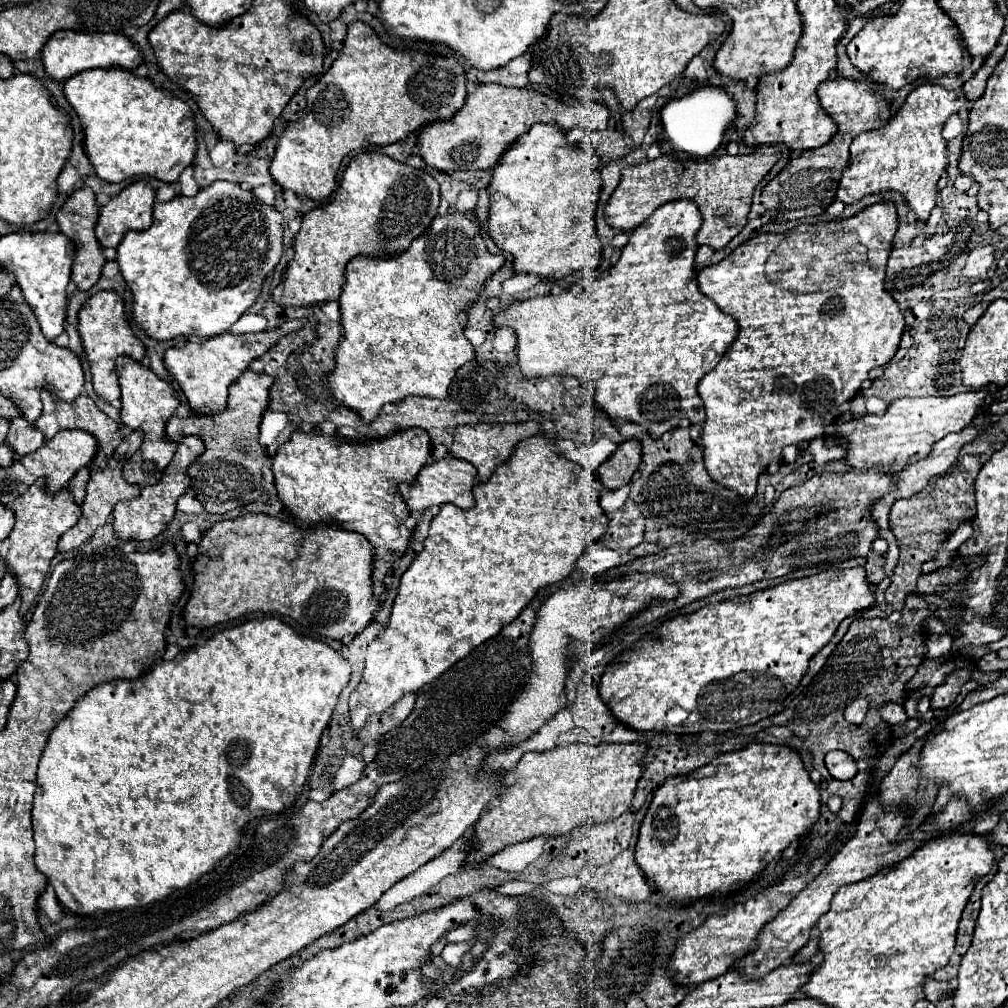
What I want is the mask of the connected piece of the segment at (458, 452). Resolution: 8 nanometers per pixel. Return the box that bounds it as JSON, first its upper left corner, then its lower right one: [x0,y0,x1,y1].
[451,421,539,481]

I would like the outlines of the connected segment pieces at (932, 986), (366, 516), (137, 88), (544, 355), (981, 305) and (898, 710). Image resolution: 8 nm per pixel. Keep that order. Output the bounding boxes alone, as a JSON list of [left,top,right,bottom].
[[923,977,951,1003],[273,429,431,595],[63,69,195,183],[493,199,739,439],[963,297,991,325],[879,701,907,725]]

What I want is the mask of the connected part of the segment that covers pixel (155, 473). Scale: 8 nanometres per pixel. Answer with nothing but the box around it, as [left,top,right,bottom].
[115,357,179,485]

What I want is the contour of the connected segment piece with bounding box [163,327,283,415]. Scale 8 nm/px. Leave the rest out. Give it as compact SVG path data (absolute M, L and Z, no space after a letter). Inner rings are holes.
M271 329L263 333L251 333L251 335L215 335L213 339L207 339L203 343L187 343L181 349L167 349L165 351L165 369L167 373L179 383L181 391L185 393L189 407L197 415L209 415L209 413L221 413L227 407L227 389L229 385L249 367L251 361L261 357L265 351L269 351L279 339L283 337L283 329Z

